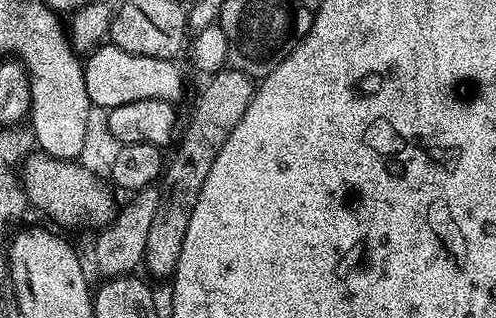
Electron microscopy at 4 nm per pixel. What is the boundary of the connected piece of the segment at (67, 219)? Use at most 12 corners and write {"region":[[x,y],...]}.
{"region":[[33,151],[29,202],[64,225],[109,225],[107,180],[79,160]]}

